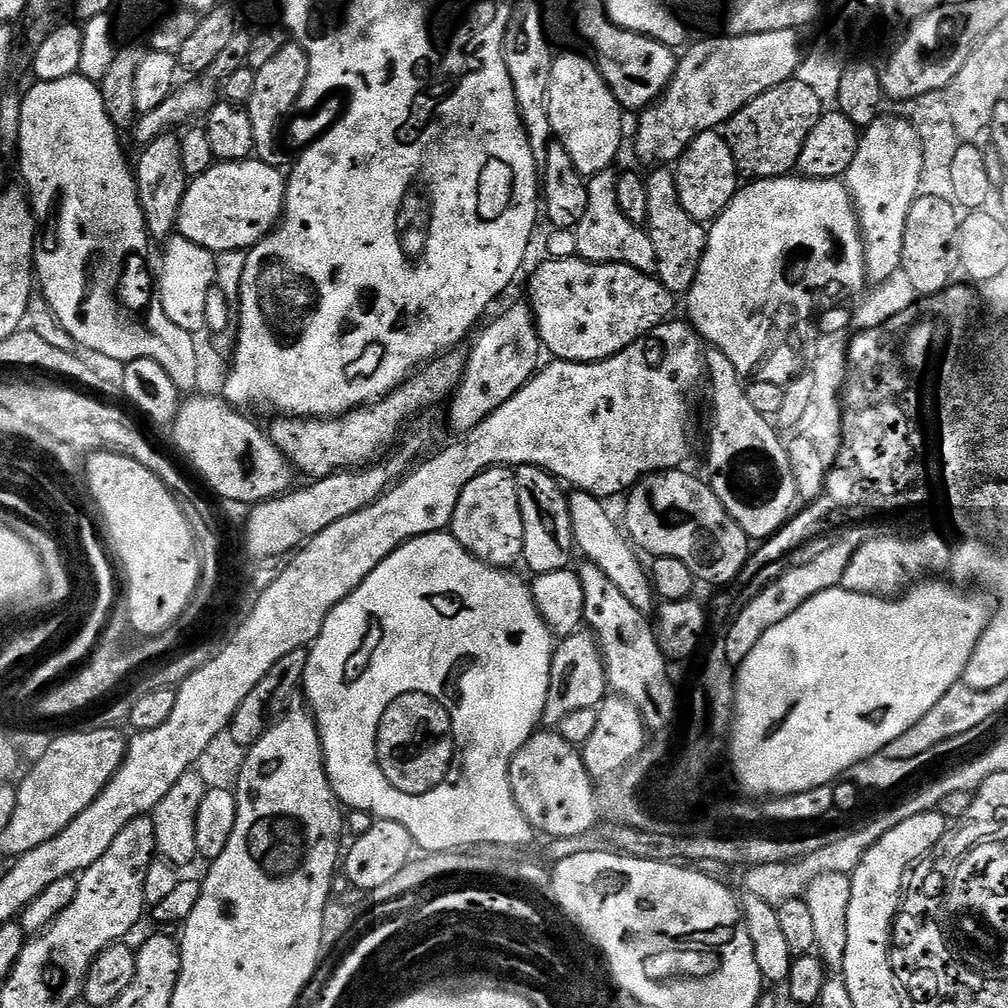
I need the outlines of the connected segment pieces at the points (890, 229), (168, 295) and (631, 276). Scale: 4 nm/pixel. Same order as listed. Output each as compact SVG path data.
M878 115L871 125L863 129L858 154L854 154L854 162L850 162L848 171L842 177L843 184L852 196L856 218L860 221L860 236L865 248L865 270L869 281L888 281L900 272L902 238L906 238L906 214L910 214L910 206L921 195L921 178L922 142L918 138L918 130L914 130L912 123L903 115Z
M175 235L171 237L166 246L166 254L162 262L162 268L158 270L158 283L157 293L160 301L163 304L163 309L166 311L167 318L170 322L176 326L186 330L187 333L198 336L200 332L204 332L207 329L206 322L206 297L209 294L209 290L215 287L216 281L216 259L215 253L206 250L204 247L198 246L194 242L190 242L188 239L181 235Z
M575 254L565 260L548 258L545 261L545 264L537 266L528 284L526 300L536 319L540 343L547 351L549 348L553 352L551 355L555 359L569 360L575 364L597 364L600 360L609 360L673 315L672 307L677 297L668 292L655 275L639 272L634 266L592 264Z

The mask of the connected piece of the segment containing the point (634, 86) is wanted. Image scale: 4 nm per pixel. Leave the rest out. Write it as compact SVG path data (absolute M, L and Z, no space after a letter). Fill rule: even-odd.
M582 10L574 26L567 27L563 33L562 29L563 25L558 22L547 25L545 35L549 43L554 46L568 44L564 46L573 46L588 53L625 111L640 112L655 103L675 72L678 58L673 49L645 34L636 34L611 24L605 13Z

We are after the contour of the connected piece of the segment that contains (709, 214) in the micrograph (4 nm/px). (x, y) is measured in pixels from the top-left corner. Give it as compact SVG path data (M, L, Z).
M710 131L694 137L679 160L675 161L674 173L682 210L686 210L686 214L690 214L690 218L695 220L701 222L717 220L726 210L728 203L736 197L738 173L734 154L727 139L719 131Z

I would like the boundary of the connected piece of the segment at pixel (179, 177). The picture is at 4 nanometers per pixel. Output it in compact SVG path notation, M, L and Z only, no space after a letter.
M162 135L142 151L144 152L134 168L139 202L149 237L162 242L173 235L179 223L181 202L189 186L190 178L185 174L185 168L182 166L181 144L177 135Z

